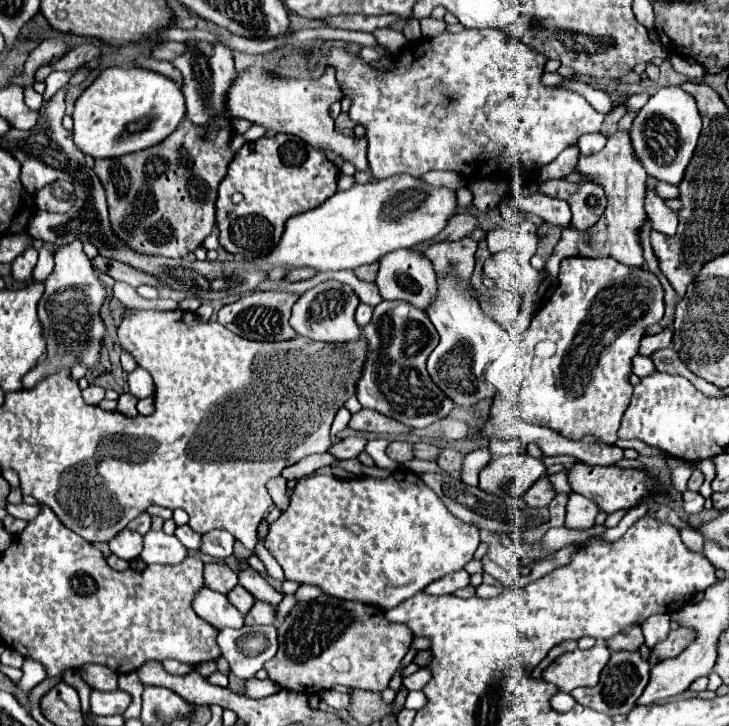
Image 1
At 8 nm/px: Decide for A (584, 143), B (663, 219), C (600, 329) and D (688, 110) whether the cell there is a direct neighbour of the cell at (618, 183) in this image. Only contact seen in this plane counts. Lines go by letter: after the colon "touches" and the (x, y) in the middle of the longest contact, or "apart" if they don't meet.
A: touches (597, 152)
B: touches (645, 198)
C: touches (595, 257)
D: touches (635, 156)

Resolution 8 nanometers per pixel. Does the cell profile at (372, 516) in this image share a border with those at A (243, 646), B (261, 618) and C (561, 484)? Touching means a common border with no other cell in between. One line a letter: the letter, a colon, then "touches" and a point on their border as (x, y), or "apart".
A: apart
B: apart
C: apart

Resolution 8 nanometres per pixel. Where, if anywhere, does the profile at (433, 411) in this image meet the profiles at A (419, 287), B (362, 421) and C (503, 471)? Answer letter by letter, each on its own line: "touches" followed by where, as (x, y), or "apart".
A: touches (404, 301)
B: touches (388, 416)
C: apart

